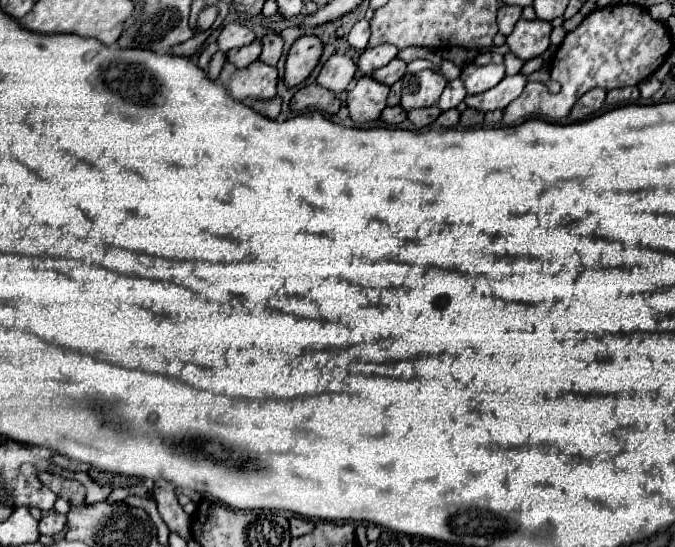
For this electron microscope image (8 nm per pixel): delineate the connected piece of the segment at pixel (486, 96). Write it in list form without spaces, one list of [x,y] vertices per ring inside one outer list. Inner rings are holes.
[[[514,74],[514,76],[504,76],[500,84],[494,88],[476,94],[476,96],[466,96],[464,102],[470,108],[476,108],[480,112],[490,112],[490,110],[504,110],[516,96],[522,94],[526,86],[526,76],[524,74]]]

